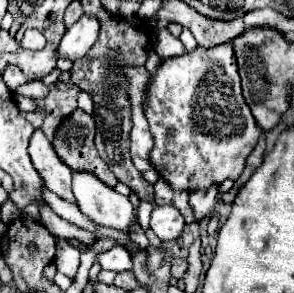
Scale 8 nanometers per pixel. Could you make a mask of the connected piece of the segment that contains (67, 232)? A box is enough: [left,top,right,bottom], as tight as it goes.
[38,204,96,245]

